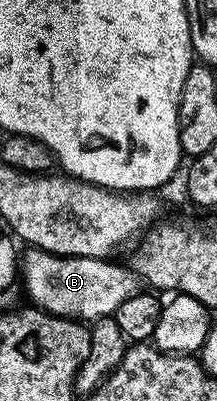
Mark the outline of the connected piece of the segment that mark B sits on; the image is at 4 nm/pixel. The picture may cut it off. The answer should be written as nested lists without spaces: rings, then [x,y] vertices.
[[[27,249],[20,258],[20,282],[26,285],[30,298],[35,307],[46,311],[47,314],[56,314],[59,318],[75,320],[97,320],[109,318],[132,296],[140,293],[140,279],[129,265],[117,266],[117,261],[105,258],[62,258],[58,254],[49,254],[47,250]]]

